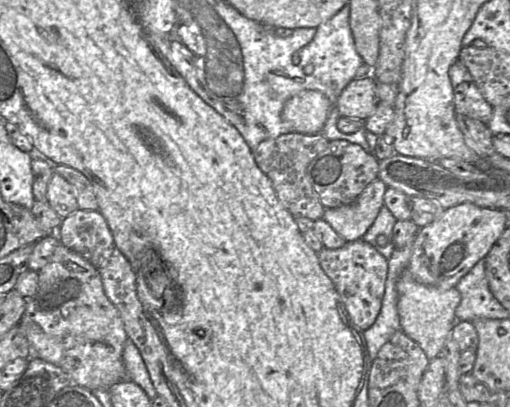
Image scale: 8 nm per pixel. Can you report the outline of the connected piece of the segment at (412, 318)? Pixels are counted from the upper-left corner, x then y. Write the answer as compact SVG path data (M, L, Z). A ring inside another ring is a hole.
M405 270L397 281L397 292L401 330L420 346L429 360L438 357L455 325L455 311L461 301L459 290L456 287L440 290L421 284Z

